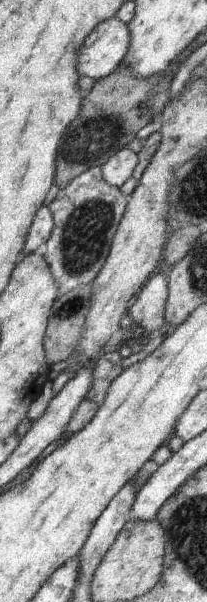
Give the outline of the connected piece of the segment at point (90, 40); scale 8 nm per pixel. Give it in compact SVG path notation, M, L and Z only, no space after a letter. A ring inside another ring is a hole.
M118 18L101 22L86 36L78 55L76 68L80 77L100 80L112 74L123 62L130 46L127 24Z

